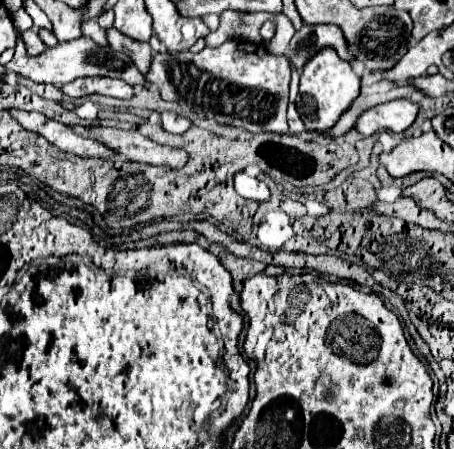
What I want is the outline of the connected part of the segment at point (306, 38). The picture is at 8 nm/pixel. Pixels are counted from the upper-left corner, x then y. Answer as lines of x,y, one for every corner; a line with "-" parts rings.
304,24
292,38
290,46
288,46
288,60
290,64
302,72
302,68
306,66
306,62
318,54
322,48
334,48
338,52
338,56
342,60
352,60
352,56
348,54
348,46
344,42
342,30
338,26
328,26
328,24
320,24
320,26
308,26

